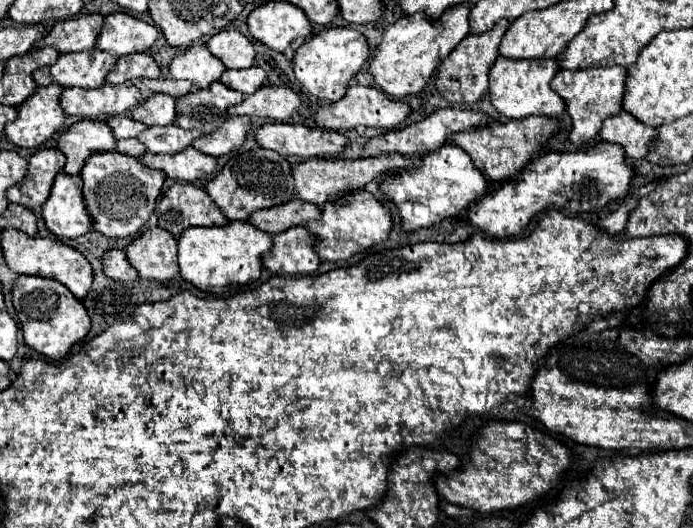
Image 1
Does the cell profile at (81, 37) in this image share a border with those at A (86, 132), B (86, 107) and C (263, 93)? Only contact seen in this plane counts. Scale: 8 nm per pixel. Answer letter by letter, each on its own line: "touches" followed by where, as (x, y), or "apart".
A: apart
B: apart
C: apart

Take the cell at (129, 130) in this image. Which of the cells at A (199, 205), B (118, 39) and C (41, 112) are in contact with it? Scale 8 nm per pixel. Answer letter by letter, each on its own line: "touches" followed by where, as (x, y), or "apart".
A: apart
B: apart
C: apart

